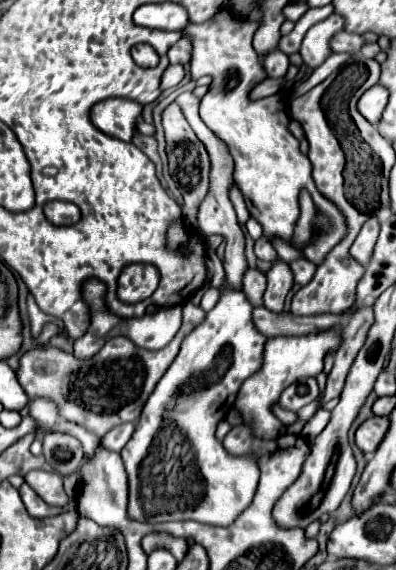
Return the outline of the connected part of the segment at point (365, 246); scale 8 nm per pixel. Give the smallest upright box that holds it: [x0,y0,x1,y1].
[350,216,380,266]

